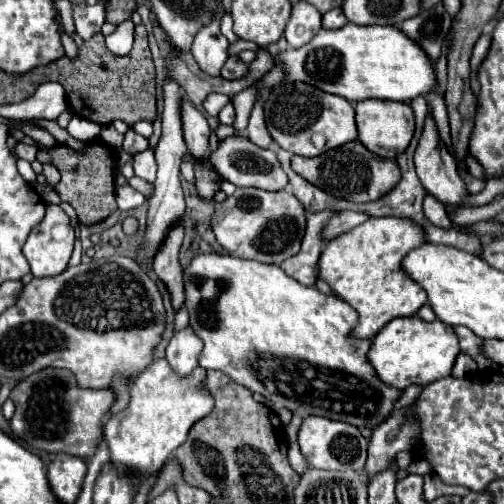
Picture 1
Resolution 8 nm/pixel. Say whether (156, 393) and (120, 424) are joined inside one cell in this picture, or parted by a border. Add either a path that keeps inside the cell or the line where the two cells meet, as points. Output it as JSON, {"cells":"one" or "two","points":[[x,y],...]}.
{"cells":"one","points":[[148,423]]}

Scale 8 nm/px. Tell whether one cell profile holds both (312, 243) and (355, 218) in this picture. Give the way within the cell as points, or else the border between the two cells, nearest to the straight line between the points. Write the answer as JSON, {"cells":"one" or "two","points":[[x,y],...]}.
{"cells":"two","points":[[326,242],[321,235],[322,228],[324,227],[324,224],[326,224],[326,222],[328,222],[328,220],[334,215],[334,211]]}

